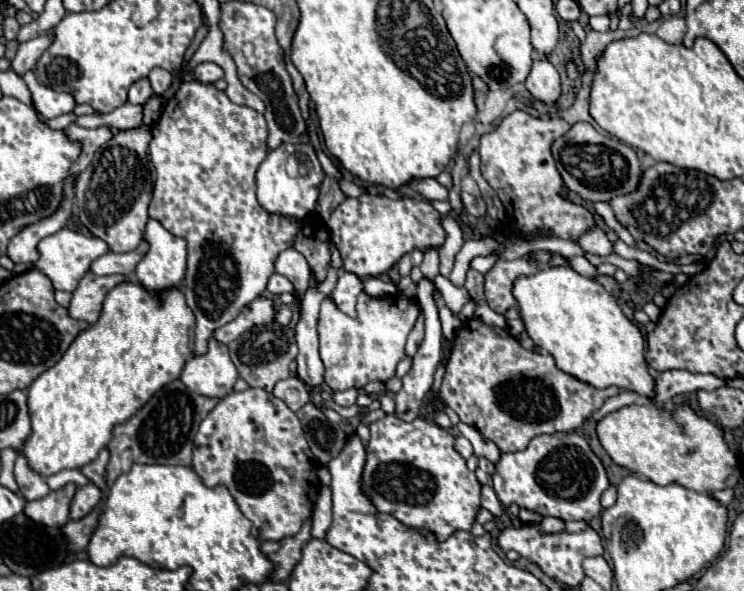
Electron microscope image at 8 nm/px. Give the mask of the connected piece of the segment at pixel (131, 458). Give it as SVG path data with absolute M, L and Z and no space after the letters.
M181 380L163 386L137 414L133 414L125 424L113 428L113 438L109 442L109 464L105 474L105 486L109 488L117 476L127 474L131 464L173 464L191 466L193 438L201 420L219 404L219 398L207 398L189 390Z

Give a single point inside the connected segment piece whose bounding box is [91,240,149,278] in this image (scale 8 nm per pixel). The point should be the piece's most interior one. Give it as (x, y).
(111, 263)

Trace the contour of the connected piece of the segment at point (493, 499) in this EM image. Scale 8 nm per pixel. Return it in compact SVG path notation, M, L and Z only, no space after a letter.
M483 486L483 488L481 488L481 508L489 510L495 518L501 518L501 514L503 514L503 504L499 502L493 486Z

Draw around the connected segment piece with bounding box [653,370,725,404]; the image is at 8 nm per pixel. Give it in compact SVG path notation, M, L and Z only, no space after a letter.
M665 370L655 376L655 392L657 396L653 402L667 404L675 394L687 394L695 390L715 390L725 386L725 380L721 380L715 374L691 374L687 370Z

